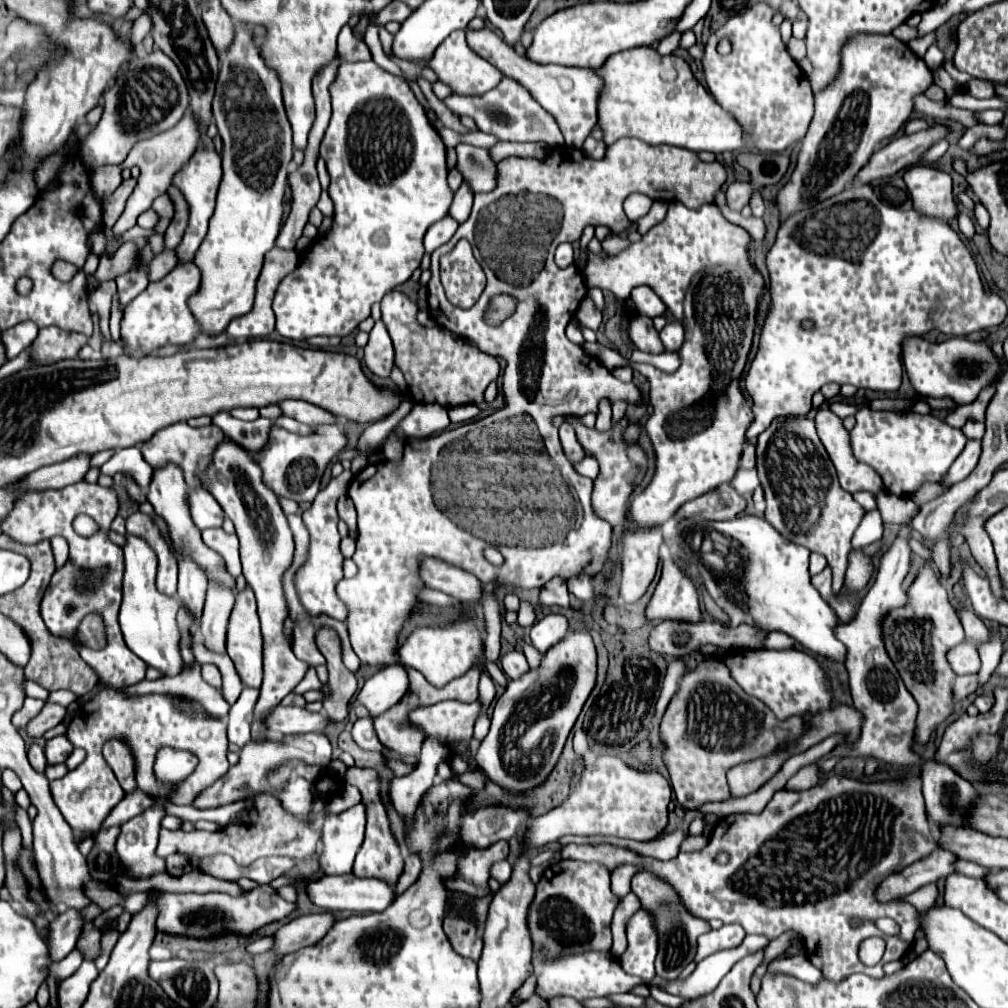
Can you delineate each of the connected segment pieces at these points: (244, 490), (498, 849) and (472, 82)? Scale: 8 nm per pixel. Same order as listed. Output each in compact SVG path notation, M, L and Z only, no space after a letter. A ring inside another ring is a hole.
M224 437L224 441L218 443L218 449L214 449L210 463L206 465L206 469L198 473L198 477L202 485L220 503L226 517L230 517L236 527L236 535L240 539L242 571L246 583L252 587L258 601L258 615L260 615L262 637L264 637L264 681L260 687L260 699L254 707L252 739L264 741L268 733L266 717L302 681L302 677L310 669L304 661L296 659L296 655L290 649L290 641L284 635L284 621L288 617L288 611L286 611L286 601L282 597L280 577L292 561L294 541L286 517L280 509L278 497L262 481L260 465L254 461L254 457L248 451L244 451L240 445L234 445L230 437Z
M498 841L488 849L474 849L462 861L456 877L450 881L450 889L464 891L470 895L486 895L488 893L488 879L490 867L498 861L508 857L508 843Z
M466 31L450 33L450 37L446 37L446 41L442 41L442 45L438 45L438 49L434 51L434 57L428 67L432 67L438 75L438 79L444 81L446 85L450 85L454 89L454 93L460 93L460 95L482 95L490 89L494 89L498 85L498 81L502 79L502 73L496 67L492 67L486 59L482 59L478 53L474 53L468 47Z

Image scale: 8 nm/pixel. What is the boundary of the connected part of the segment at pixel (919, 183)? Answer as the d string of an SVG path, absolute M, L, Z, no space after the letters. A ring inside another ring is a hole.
M914 165L904 173L904 181L914 201L914 209L950 221L956 215L952 177L936 167Z

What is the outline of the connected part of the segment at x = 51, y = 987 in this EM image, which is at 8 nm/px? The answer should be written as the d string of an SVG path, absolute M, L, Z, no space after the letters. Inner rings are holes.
M74 949L66 959L58 961L58 963L52 963L50 969L48 969L48 975L46 975L46 985L48 985L48 993L50 993L50 1005L58 1003L58 985L70 977L82 963L82 955L78 949Z

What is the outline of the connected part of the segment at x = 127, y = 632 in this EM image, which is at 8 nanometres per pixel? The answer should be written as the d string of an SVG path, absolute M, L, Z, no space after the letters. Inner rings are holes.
M126 533L124 551L124 599L120 607L120 627L124 633L124 641L132 653L136 653L144 663L164 671L166 675L176 675L180 671L180 631L176 623L176 613L180 609L180 601L170 595L162 595L156 591L156 553L154 549L138 535Z

